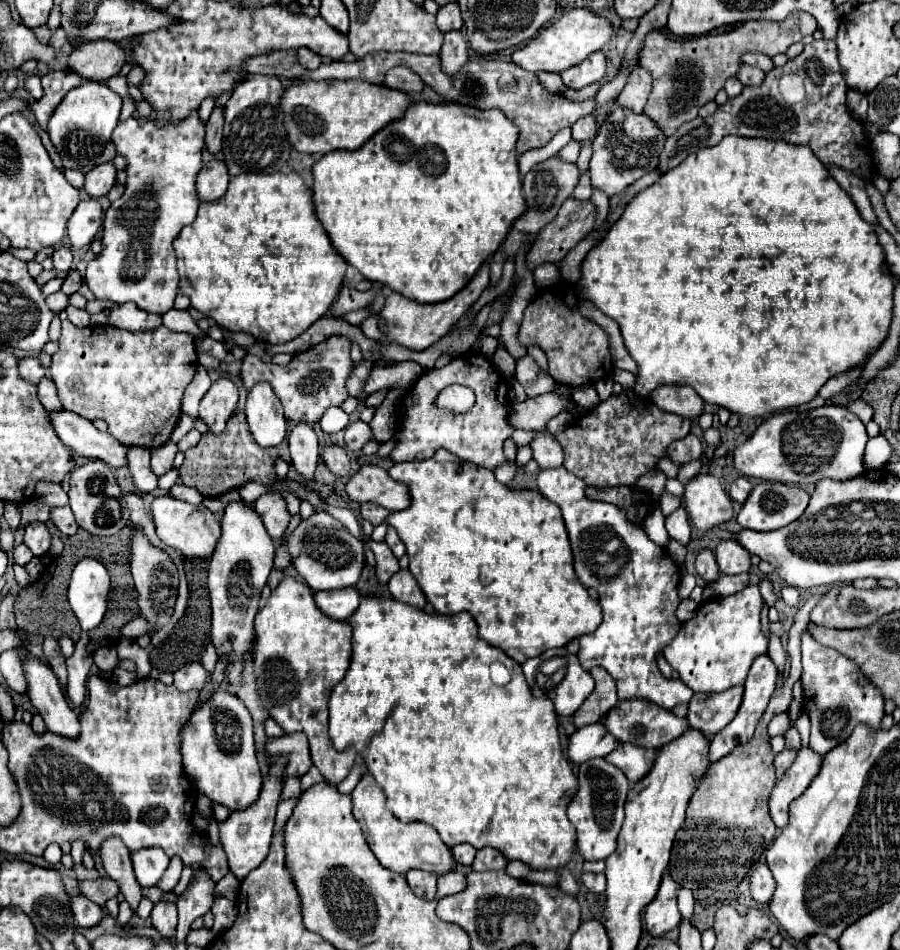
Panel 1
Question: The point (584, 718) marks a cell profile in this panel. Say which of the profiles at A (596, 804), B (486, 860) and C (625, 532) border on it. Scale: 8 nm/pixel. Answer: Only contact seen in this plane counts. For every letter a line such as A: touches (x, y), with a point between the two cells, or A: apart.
A: apart
B: apart
C: touches (611, 677)

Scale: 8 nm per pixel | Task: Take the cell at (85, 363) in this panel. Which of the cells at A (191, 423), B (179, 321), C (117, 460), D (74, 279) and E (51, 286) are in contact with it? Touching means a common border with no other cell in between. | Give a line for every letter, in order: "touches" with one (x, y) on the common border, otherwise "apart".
A: touches (175, 426)
B: touches (176, 332)
C: touches (78, 413)
D: apart
E: apart

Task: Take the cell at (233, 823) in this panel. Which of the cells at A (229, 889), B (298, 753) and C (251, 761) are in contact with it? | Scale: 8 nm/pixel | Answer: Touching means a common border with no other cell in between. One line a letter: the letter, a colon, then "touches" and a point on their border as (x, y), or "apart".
A: touches (235, 875)
B: touches (282, 767)
C: touches (256, 799)

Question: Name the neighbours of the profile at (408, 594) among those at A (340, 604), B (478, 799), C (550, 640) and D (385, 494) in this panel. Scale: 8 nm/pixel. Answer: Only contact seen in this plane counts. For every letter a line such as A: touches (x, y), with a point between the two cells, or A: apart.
A: apart
B: touches (407, 604)
C: touches (418, 584)
D: apart

